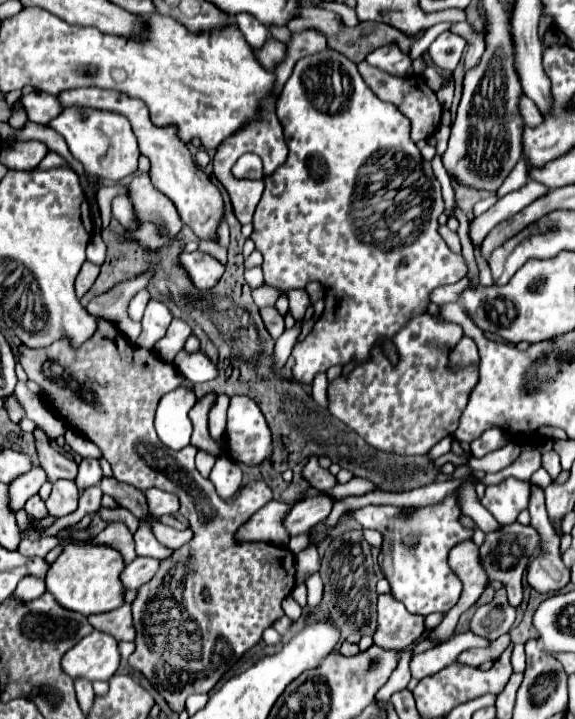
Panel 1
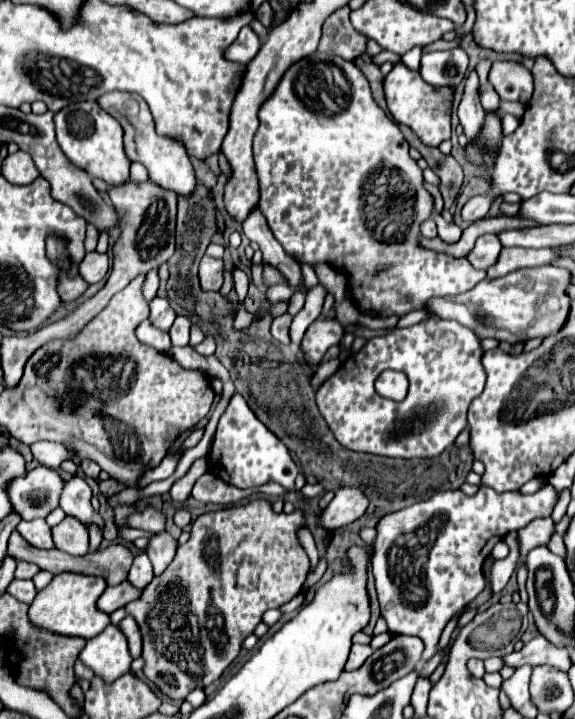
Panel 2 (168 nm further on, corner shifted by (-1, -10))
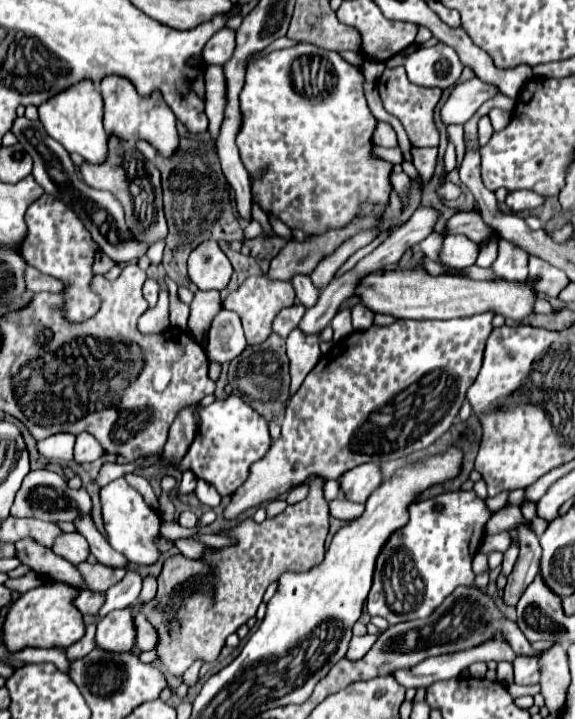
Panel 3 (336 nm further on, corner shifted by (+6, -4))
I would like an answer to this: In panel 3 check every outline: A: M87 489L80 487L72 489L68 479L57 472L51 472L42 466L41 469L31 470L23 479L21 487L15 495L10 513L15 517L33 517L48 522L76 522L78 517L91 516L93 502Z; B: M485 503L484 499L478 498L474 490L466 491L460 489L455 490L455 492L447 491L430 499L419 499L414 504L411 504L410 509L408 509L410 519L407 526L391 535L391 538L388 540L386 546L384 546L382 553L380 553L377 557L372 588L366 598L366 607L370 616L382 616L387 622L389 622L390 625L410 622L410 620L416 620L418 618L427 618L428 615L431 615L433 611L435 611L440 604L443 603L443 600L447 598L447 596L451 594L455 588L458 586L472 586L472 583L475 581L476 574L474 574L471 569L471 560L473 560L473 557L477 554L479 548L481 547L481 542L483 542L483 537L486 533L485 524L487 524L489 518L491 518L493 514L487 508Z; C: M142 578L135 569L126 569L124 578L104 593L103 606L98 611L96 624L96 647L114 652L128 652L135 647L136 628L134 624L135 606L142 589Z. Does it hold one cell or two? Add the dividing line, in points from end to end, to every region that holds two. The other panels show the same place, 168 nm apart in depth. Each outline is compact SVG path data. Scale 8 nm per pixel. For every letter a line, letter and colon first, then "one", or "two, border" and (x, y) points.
A: one
B: one
C: two, border (134, 608), (131, 606), (118, 608), (98, 619)

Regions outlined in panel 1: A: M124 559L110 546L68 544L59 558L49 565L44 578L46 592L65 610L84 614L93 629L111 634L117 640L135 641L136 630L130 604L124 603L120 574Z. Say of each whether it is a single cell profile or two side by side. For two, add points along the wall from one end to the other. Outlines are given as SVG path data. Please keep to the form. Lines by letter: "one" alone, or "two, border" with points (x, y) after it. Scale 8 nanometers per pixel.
A: two, border (123, 602), (115, 609), (90, 614), (87, 617)

